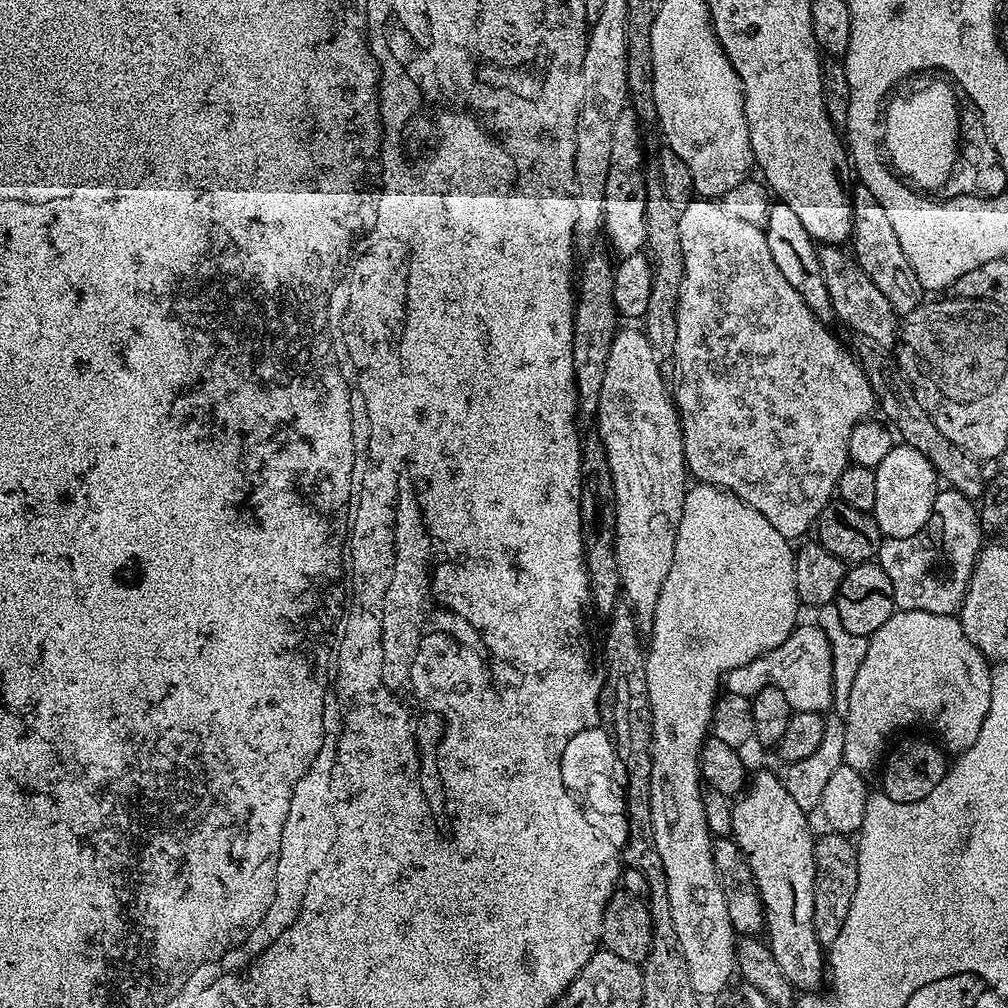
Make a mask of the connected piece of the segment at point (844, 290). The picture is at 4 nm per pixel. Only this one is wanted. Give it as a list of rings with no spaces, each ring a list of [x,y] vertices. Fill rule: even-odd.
[[[825,244],[820,248],[818,262],[822,262],[823,277],[826,278],[830,302],[836,311],[836,320],[849,324],[856,336],[872,338],[874,342],[885,346],[891,345],[898,336],[898,317],[894,306],[890,306],[890,302],[882,295],[882,290],[878,290],[878,286],[874,286],[874,282],[866,278],[855,256],[843,247]]]

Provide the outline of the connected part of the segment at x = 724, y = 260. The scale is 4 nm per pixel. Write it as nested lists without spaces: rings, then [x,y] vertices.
[[[694,198],[684,208],[679,209],[678,238],[682,238],[682,258],[684,259],[684,277],[678,294],[676,307],[676,364],[680,367],[680,381],[674,384],[674,403],[680,414],[680,426],[684,430],[684,463],[688,466],[691,479],[701,484],[713,484],[716,488],[725,488],[733,492],[742,502],[746,502],[778,534],[795,541],[804,531],[815,525],[822,510],[837,495],[840,475],[848,467],[850,434],[854,426],[873,415],[877,407],[876,395],[860,368],[860,361],[851,351],[848,352],[836,341],[829,325],[824,324],[810,310],[799,296],[798,291],[786,282],[785,275],[778,270],[774,258],[770,258],[770,246],[766,246],[764,229],[754,226],[742,218],[731,215],[723,203],[712,198]]]

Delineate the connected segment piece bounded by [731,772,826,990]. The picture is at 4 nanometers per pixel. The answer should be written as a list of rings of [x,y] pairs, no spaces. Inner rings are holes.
[[[760,772],[751,777],[742,795],[732,804],[732,834],[731,839],[742,850],[746,862],[756,879],[760,897],[764,903],[764,923],[766,925],[766,942],[778,961],[778,966],[786,978],[790,978],[793,988],[797,990],[816,990],[820,979],[826,976],[826,960],[822,955],[822,946],[816,937],[812,925],[814,914],[814,890],[812,883],[816,877],[814,866],[814,835],[808,829],[809,817],[790,798],[783,779],[772,772]]]

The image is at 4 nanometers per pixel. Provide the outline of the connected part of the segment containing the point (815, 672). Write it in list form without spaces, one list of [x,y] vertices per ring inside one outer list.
[[[801,623],[782,642],[782,646],[763,652],[754,662],[746,662],[746,666],[738,666],[724,675],[722,688],[730,696],[747,696],[758,694],[766,686],[774,686],[786,694],[786,702],[790,702],[793,712],[827,713],[833,707],[832,683],[834,682],[834,666],[832,652],[827,634],[815,623]]]

